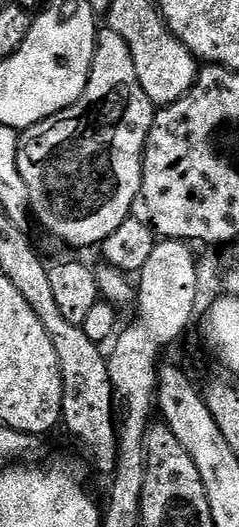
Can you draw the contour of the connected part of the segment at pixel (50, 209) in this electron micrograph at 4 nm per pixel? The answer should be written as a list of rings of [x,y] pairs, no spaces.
[[[108,25],[102,26],[97,33],[97,52],[93,58],[87,89],[83,89],[79,101],[75,101],[67,109],[63,109],[59,113],[47,117],[42,123],[36,123],[33,127],[24,128],[23,134],[20,136],[17,148],[19,173],[27,185],[29,204],[32,212],[35,214],[35,219],[37,215],[38,221],[55,238],[62,239],[69,247],[96,248],[104,239],[111,237],[111,233],[115,233],[115,229],[119,229],[119,225],[123,225],[123,221],[133,215],[133,202],[141,188],[141,174],[143,173],[143,165],[145,164],[145,142],[149,136],[149,130],[153,128],[154,114],[155,108],[153,102],[147,97],[147,93],[143,93],[143,85],[139,83],[139,73],[135,71],[135,61],[133,60],[127,41],[119,33],[115,33],[112,27]]]

